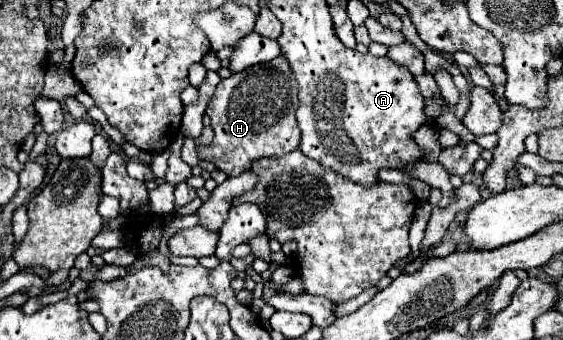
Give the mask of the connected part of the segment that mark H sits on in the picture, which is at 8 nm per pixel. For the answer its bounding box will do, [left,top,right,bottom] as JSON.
[197,54,301,176]

